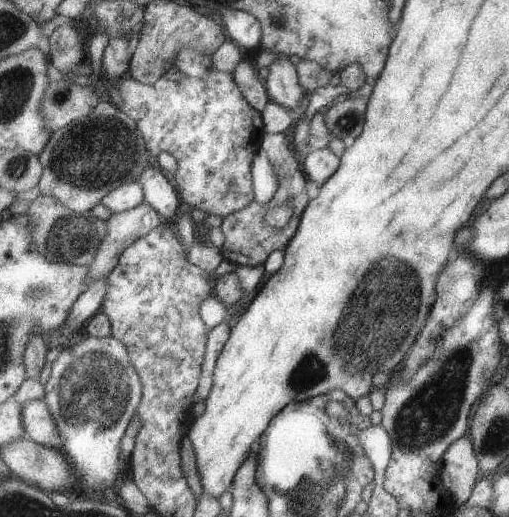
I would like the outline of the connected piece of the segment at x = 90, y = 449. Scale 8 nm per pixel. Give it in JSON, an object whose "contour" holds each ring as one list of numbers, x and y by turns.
{"contour":[[90,335,83,342,62,351,58,360,51,365,46,383,46,400,59,423,65,441,65,453,76,467,82,491,103,495,106,489,116,485,118,475,124,471,121,461,123,439,127,436,132,421,136,419,144,395,143,381,132,361,131,350,114,335,107,338]]}

